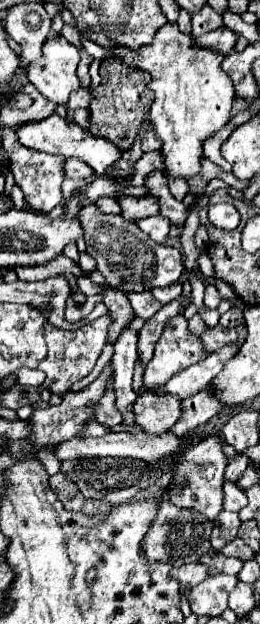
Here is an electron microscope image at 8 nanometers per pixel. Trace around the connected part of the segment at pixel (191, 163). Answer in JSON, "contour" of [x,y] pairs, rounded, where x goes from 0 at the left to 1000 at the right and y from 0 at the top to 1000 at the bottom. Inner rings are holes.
{"contour":[[[638,37],[623,46],[608,46],[608,53],[592,56],[585,72],[554,72],[546,79],[423,79],[438,95],[469,95],[485,104],[500,107],[531,107],[562,117],[585,120],[585,133],[577,143],[592,146],[600,159],[577,171],[577,194],[592,200],[592,213],[608,220],[608,226],[623,229],[615,245],[623,252],[638,252],[638,287],[708,287],[731,290],[738,284],[754,284],[769,277],[769,258],[785,252],[785,226],[838,213],[877,194],[885,194],[885,175],[892,175],[892,162],[900,162],[900,139],[885,123],[846,111],[846,101],[862,95],[862,88],[808,82],[808,79],[762,79],[746,75],[746,63],[692,53],[677,37]]]}

